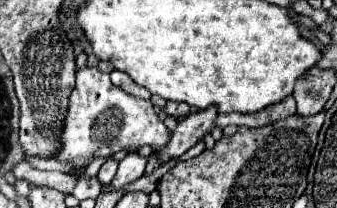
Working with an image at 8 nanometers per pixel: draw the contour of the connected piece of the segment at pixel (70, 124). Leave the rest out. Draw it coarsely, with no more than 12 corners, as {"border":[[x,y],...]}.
{"border":[[97,67],[77,71],[57,161],[87,165],[153,147],[169,129],[153,103]]}

